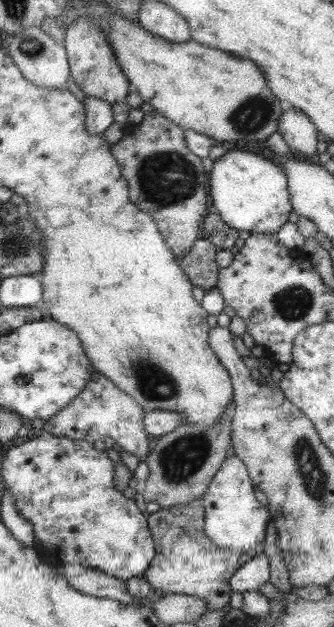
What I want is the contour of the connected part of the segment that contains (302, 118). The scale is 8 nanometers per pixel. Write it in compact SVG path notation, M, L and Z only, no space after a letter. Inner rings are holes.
M286 106L279 121L279 133L288 144L290 154L307 158L316 153L318 128L314 127L311 118L304 112Z

